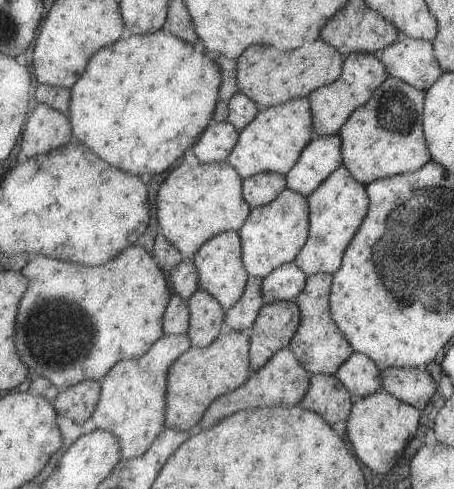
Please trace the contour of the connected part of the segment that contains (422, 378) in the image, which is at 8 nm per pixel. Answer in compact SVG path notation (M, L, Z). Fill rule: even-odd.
M391 367L390 369L381 369L380 377L382 380L381 390L420 411L431 400L434 393L435 383L424 368Z

